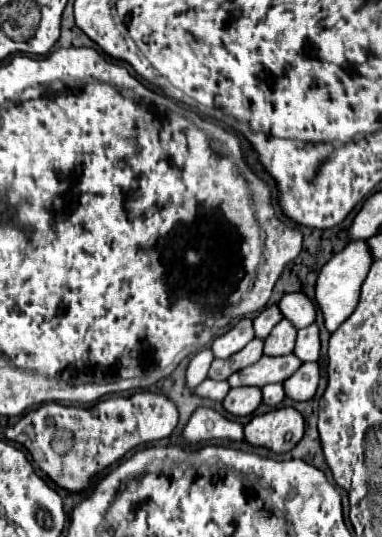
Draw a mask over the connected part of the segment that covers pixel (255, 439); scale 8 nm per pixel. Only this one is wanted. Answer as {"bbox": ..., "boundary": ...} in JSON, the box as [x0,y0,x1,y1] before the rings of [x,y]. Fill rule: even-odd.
{"bbox":[244,406,304,454],"boundary":[[[290,406],[254,416],[244,428],[244,436],[252,446],[270,448],[276,454],[292,450],[300,442],[302,434],[304,418],[296,408]],[[286,434],[290,434],[290,440],[286,440]]]}

